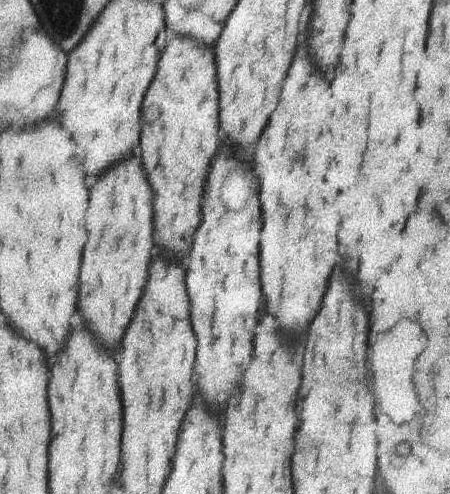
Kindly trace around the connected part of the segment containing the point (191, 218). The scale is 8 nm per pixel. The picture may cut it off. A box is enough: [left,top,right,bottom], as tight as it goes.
[141,36,221,256]

